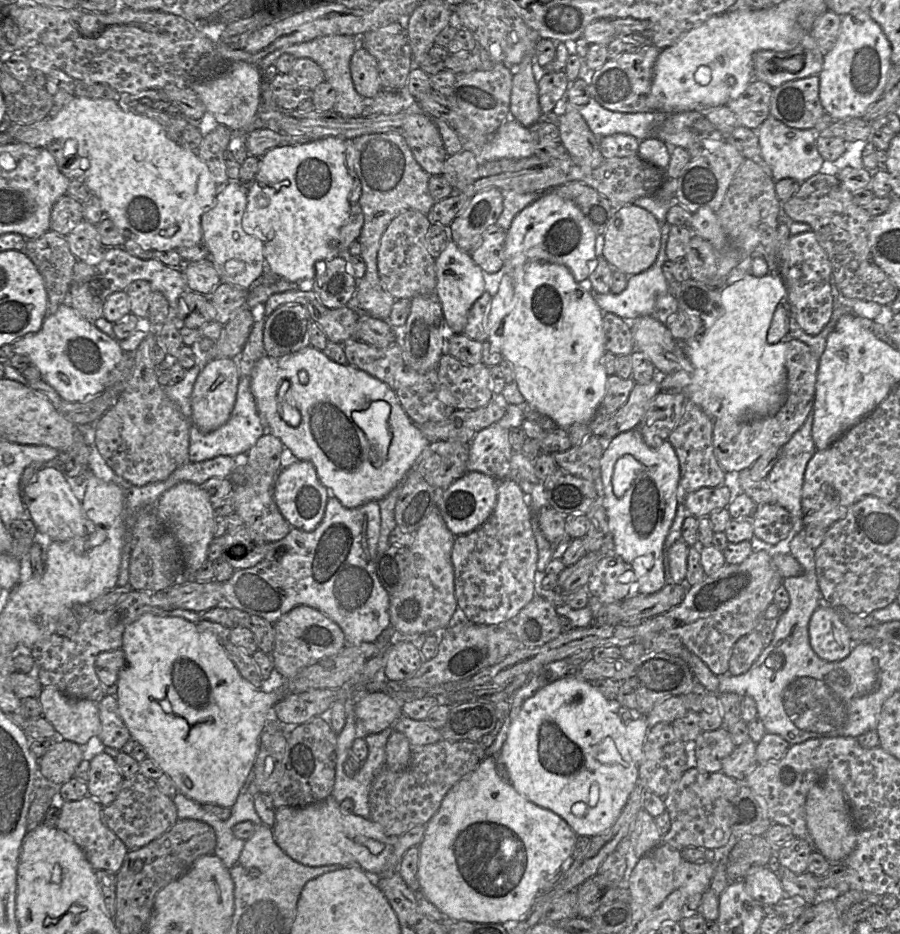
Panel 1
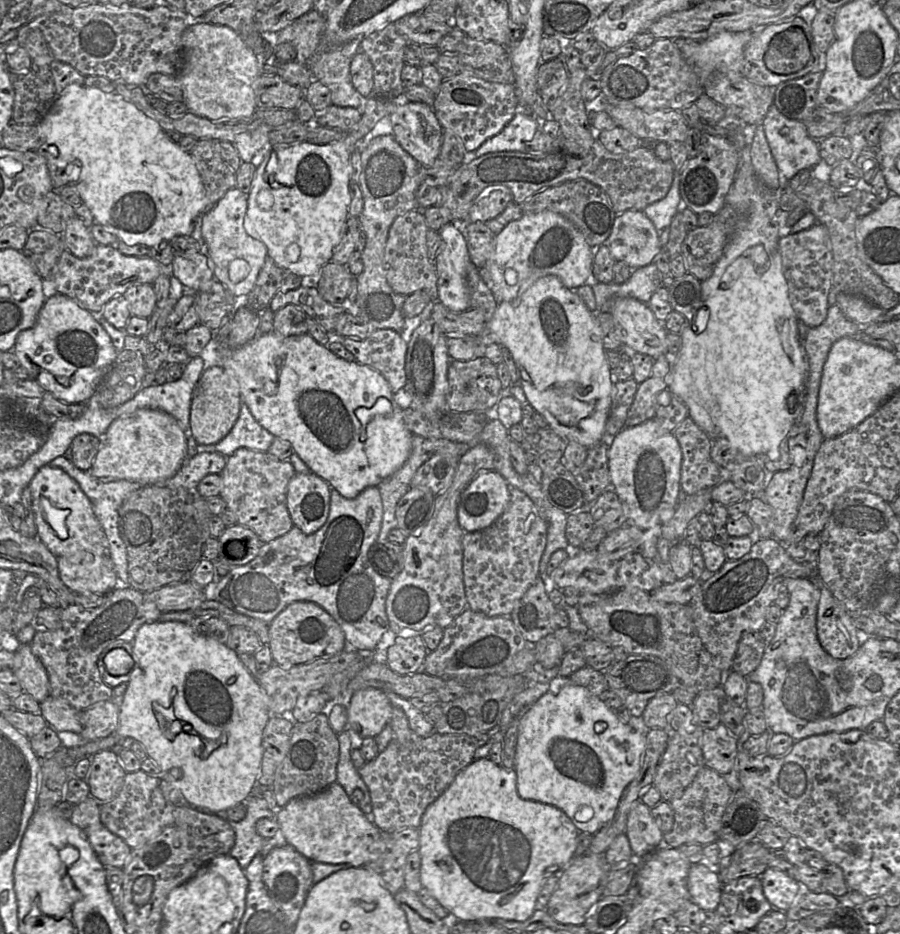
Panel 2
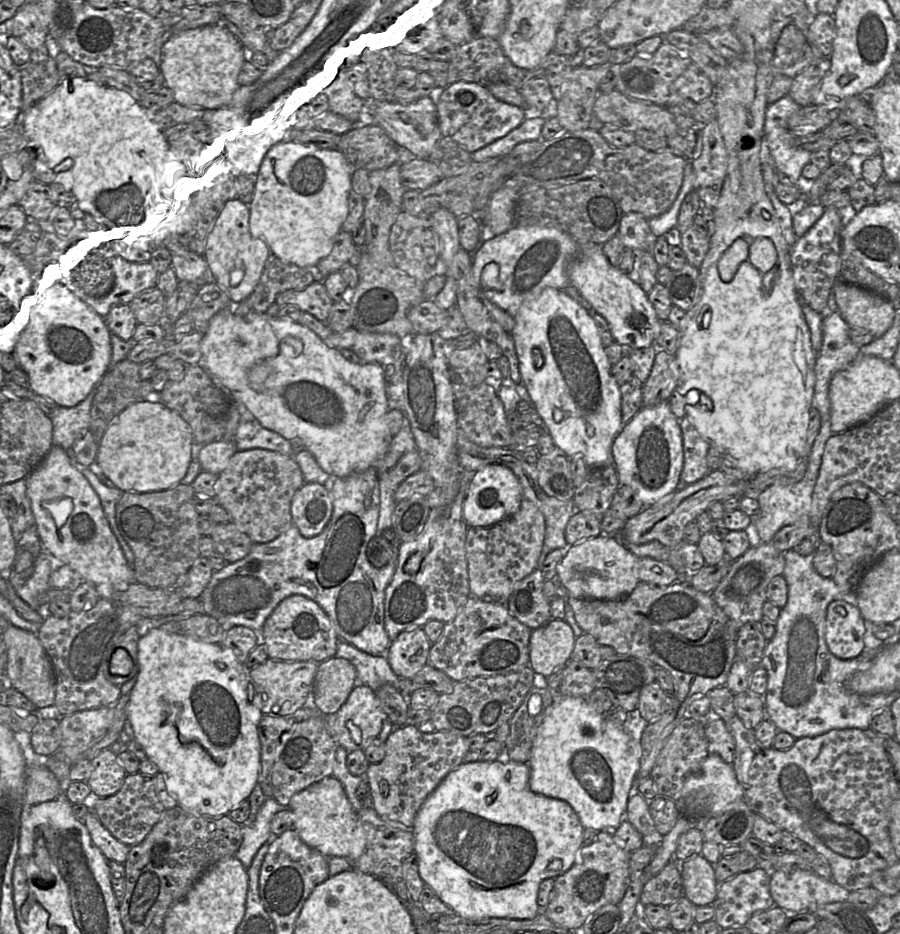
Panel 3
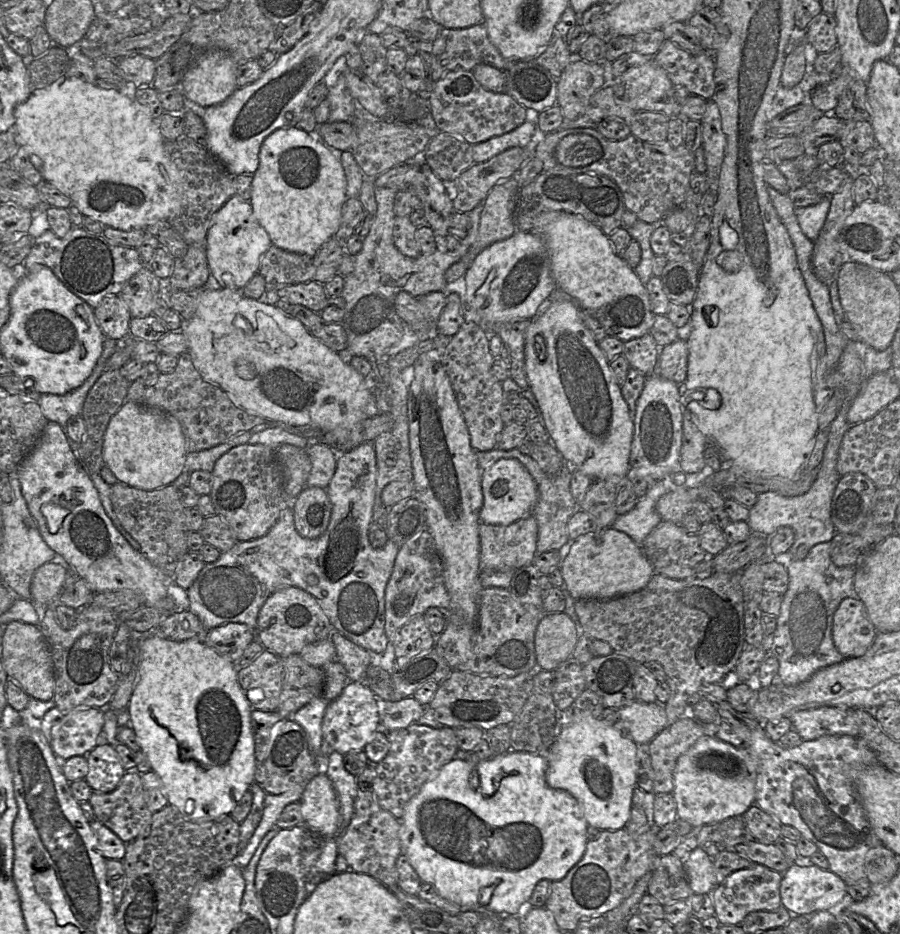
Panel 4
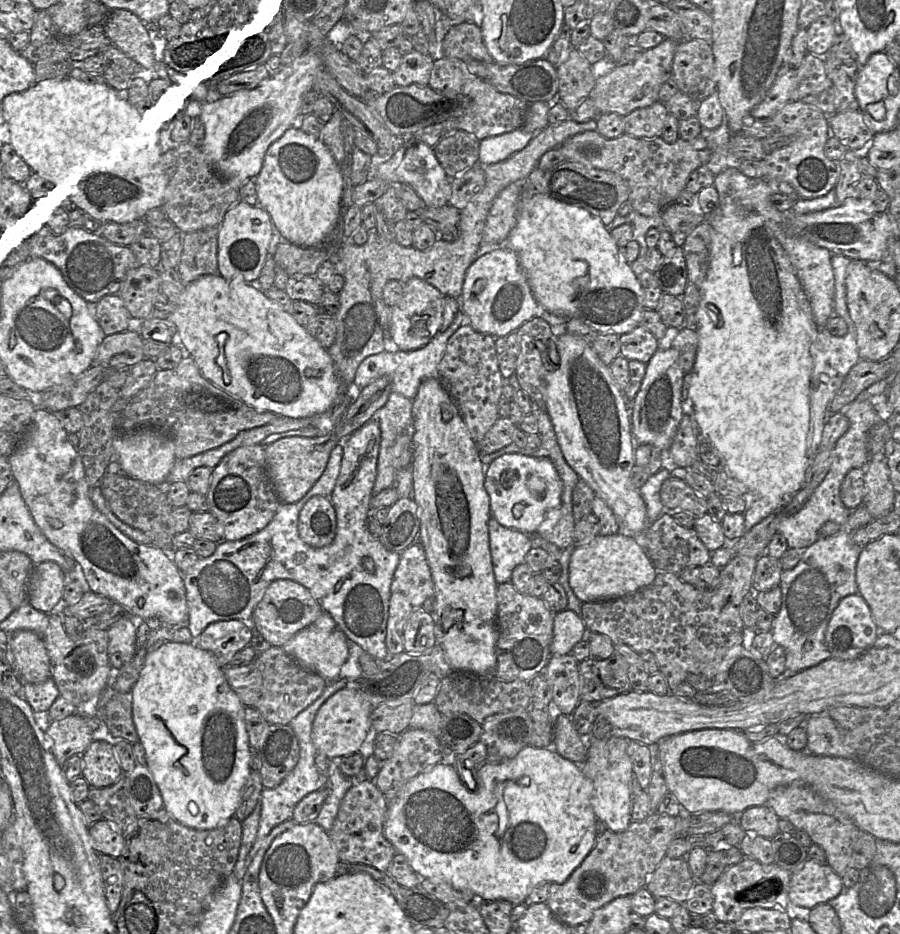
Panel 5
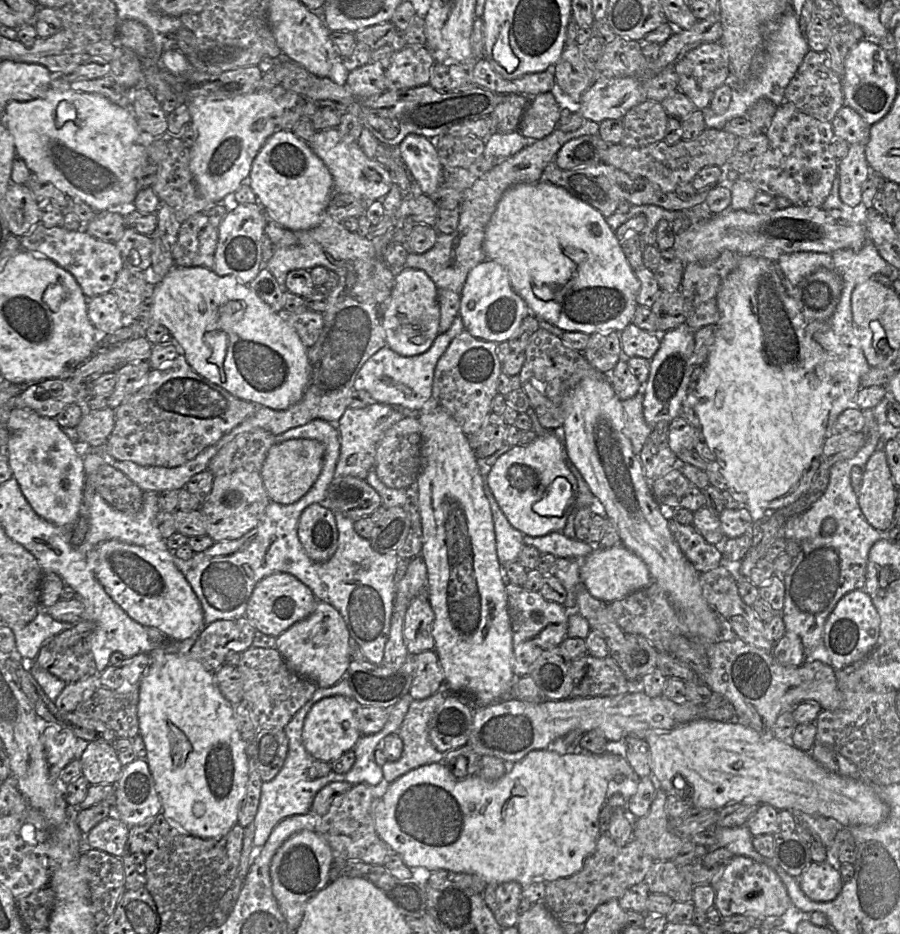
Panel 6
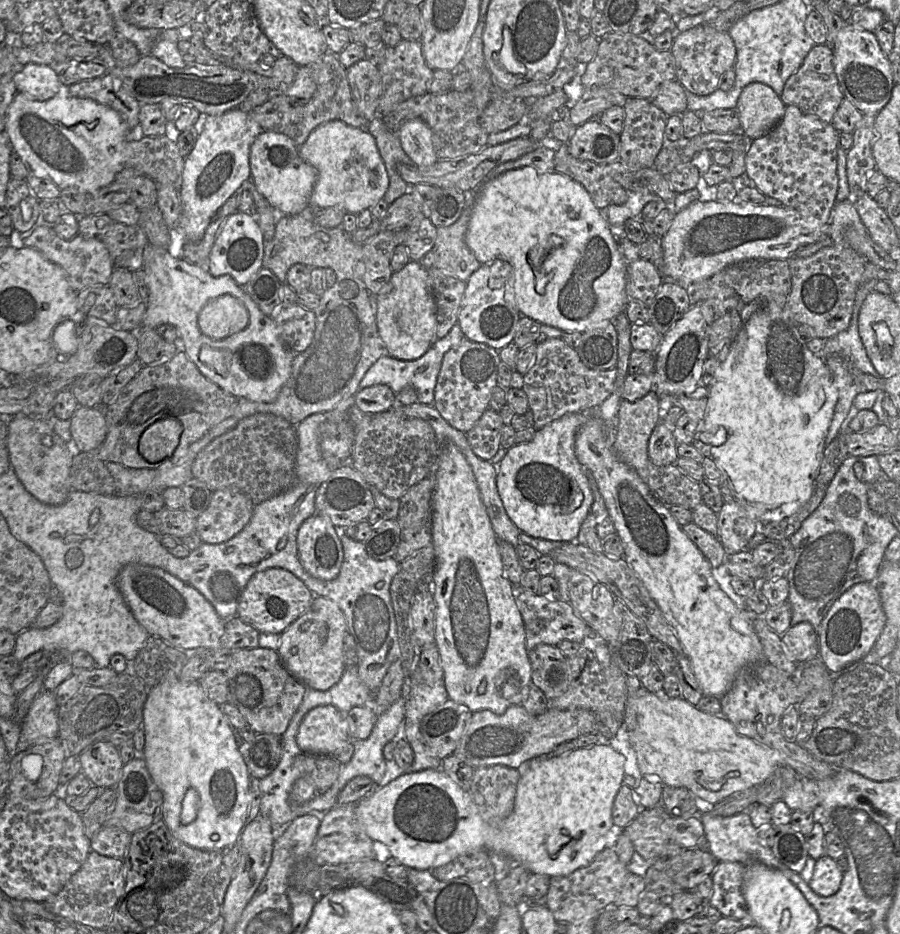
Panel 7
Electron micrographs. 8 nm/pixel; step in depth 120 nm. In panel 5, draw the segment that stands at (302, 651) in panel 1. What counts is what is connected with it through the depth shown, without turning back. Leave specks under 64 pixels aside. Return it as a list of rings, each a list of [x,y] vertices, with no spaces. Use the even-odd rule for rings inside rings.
[[[279,579],[267,587],[263,598],[254,608],[252,622],[267,642],[281,648],[297,632],[312,624],[322,612],[306,587],[292,580]]]

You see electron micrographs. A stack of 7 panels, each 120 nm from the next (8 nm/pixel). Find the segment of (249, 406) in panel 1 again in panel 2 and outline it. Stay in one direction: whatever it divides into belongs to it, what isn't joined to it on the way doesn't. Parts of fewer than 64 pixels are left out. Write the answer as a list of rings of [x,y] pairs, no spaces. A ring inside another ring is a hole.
[[[242,401],[238,419],[231,431],[215,445],[200,447],[202,450],[211,450],[228,457],[239,448],[266,452],[274,438],[255,420],[247,404]]]

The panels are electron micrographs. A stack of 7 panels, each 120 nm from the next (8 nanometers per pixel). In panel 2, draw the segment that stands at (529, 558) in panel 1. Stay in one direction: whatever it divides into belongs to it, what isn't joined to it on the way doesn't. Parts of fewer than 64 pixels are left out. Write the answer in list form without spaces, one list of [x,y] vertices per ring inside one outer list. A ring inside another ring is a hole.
[[[510,487],[510,502],[505,512],[489,527],[465,532],[462,537],[467,607],[488,617],[510,617],[516,603],[539,576],[546,536],[547,524],[533,501],[521,490]]]

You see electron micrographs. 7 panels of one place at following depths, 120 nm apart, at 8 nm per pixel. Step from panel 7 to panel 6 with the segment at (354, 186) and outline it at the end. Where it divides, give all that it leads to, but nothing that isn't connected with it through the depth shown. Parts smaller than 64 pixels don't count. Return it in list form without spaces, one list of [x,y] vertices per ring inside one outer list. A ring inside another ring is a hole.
[[[337,128],[317,131],[308,144],[329,169],[334,191],[353,194],[366,202],[382,200],[389,192],[392,186],[390,171],[375,159],[366,156],[357,142],[346,141]]]

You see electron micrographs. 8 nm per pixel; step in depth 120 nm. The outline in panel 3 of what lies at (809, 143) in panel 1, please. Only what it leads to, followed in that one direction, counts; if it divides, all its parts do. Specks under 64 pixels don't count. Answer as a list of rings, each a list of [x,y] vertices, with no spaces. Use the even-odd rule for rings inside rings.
[[[786,94],[769,104],[764,124],[765,140],[780,174],[801,185],[802,170],[811,160],[812,152],[795,145],[795,136],[788,129],[788,119],[799,105]]]

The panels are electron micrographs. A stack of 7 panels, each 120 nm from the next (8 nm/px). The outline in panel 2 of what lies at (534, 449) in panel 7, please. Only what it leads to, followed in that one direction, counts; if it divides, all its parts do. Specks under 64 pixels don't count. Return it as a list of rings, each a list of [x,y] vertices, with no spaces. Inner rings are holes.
[[[481,470],[463,491],[458,508],[459,525],[465,532],[483,530],[507,509],[510,486],[495,470]]]

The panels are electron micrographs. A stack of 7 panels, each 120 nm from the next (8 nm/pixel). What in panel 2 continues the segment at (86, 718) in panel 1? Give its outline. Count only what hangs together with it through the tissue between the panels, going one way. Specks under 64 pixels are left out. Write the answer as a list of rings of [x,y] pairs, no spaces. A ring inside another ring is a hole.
[[[51,694],[40,703],[40,713],[57,733],[73,733],[79,735],[82,725],[79,721],[79,711],[66,701]]]

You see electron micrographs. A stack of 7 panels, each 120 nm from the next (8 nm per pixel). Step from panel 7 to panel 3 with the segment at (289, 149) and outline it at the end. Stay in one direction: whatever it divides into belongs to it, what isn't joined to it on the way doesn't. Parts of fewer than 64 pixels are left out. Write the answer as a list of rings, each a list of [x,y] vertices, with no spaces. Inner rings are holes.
[[[290,134],[278,139],[266,153],[256,174],[254,194],[249,204],[251,235],[265,241],[270,252],[284,263],[302,268],[316,267],[330,253],[348,216],[353,170],[339,148],[322,148],[317,144],[299,142]]]

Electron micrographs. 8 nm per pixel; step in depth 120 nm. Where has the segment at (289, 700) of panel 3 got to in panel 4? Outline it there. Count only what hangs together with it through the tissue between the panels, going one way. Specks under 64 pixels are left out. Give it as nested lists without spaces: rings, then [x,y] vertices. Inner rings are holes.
[[[266,649],[250,665],[238,671],[238,680],[245,693],[251,689],[262,689],[262,700],[249,699],[252,709],[262,711],[276,711],[283,678],[281,658]]]

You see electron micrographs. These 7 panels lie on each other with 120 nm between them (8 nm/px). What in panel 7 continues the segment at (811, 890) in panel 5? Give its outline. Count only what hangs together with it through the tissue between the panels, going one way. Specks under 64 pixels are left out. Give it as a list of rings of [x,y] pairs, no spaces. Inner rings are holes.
[[[823,855],[812,866],[812,875],[808,882],[810,888],[822,897],[829,897],[839,890],[844,873],[836,861]]]

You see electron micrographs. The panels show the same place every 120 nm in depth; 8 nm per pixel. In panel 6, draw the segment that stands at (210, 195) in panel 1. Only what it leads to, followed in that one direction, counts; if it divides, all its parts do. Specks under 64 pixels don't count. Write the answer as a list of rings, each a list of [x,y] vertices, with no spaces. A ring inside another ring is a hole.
[[[50,87],[41,98],[28,102],[8,102],[3,123],[13,137],[16,155],[41,182],[53,184],[68,198],[79,199],[96,212],[114,210],[123,215],[127,210],[136,209],[134,200],[138,188],[135,172],[148,160],[148,153],[142,143],[137,120],[127,108],[101,94],[73,89],[59,91]]]

